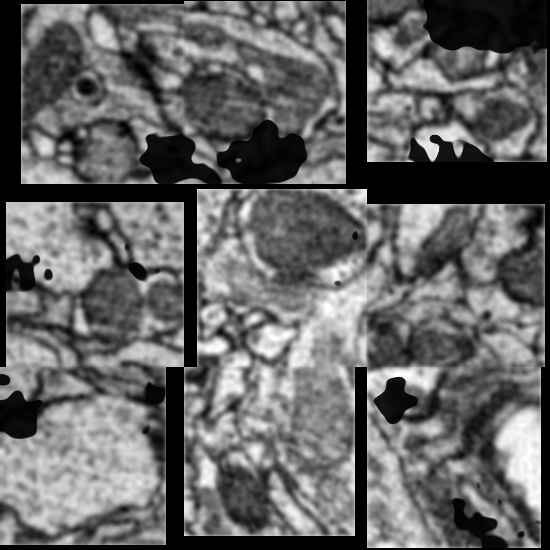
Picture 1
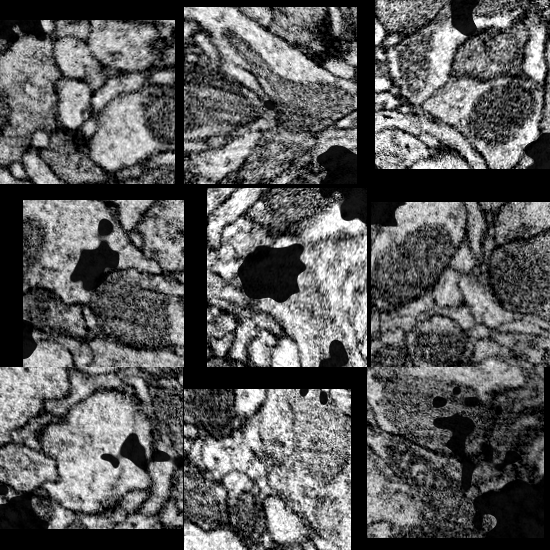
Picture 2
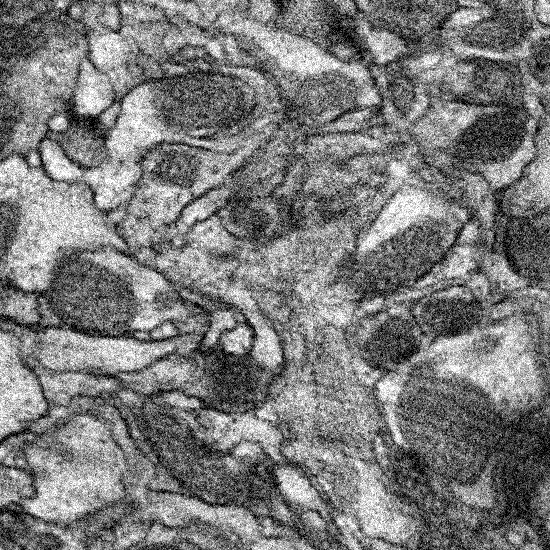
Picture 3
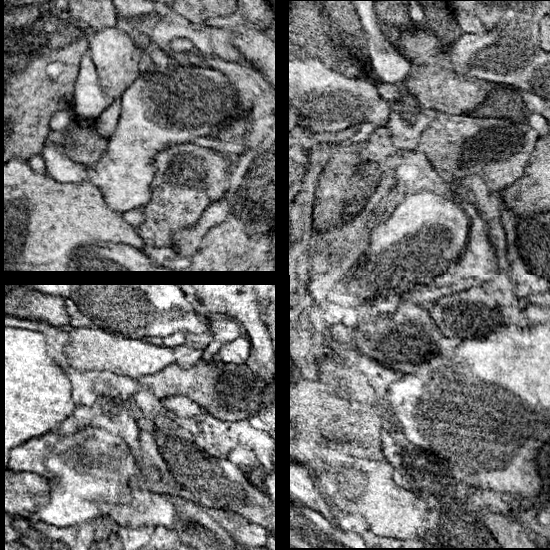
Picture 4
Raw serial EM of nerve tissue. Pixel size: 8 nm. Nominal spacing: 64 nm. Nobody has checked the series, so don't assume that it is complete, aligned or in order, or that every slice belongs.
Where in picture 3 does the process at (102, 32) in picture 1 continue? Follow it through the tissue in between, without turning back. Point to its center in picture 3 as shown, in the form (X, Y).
(110, 54)

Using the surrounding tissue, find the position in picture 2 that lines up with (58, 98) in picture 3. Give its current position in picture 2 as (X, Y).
(34, 112)

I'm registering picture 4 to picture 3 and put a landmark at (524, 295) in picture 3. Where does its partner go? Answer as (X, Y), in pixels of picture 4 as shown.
(548, 300)

